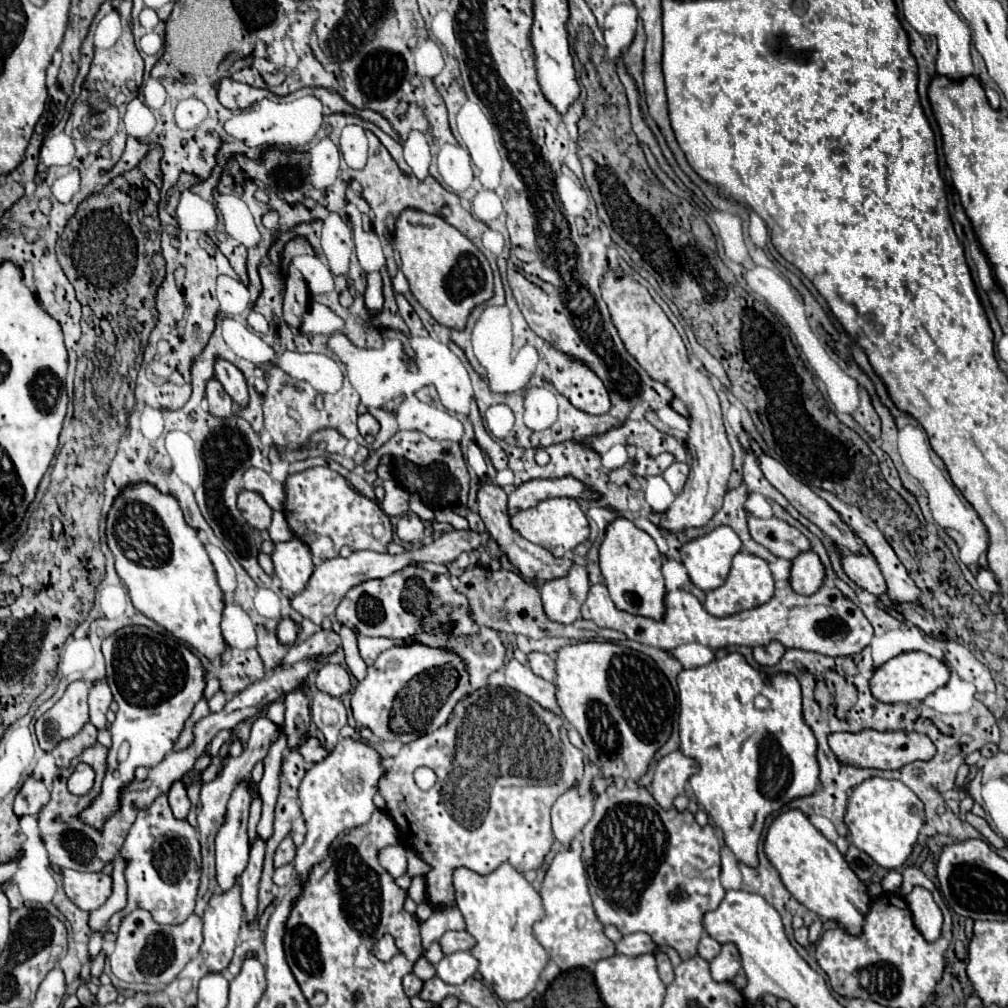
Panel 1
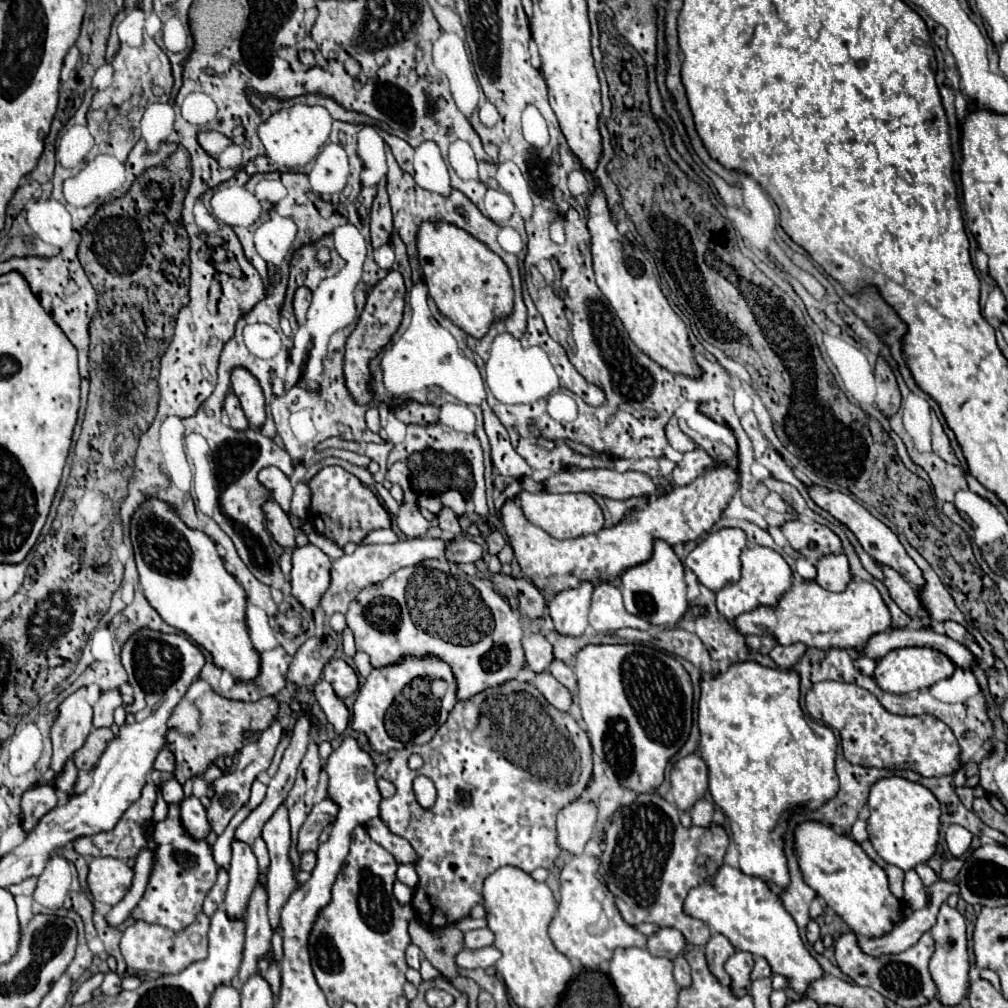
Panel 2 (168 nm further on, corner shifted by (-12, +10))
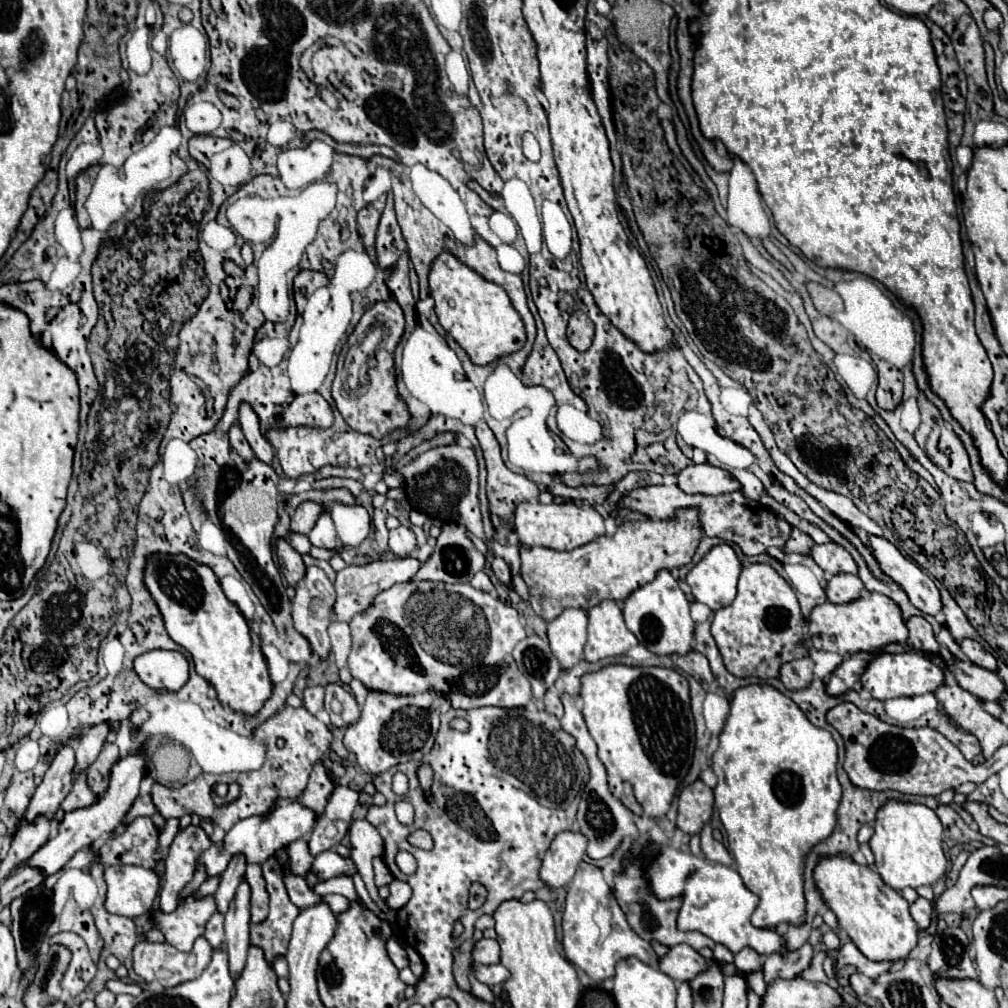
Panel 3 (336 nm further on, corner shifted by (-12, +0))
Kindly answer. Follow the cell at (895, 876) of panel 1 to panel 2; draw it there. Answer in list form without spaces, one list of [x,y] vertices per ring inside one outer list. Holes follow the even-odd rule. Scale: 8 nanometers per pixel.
[[[914,869],[906,871],[904,875],[904,905],[908,905],[910,911],[922,909],[926,905],[926,889]]]

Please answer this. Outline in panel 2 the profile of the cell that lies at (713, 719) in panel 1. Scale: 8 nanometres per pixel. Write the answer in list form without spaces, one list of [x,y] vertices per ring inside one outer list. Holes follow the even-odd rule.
[[[742,661],[742,663],[732,663],[726,673],[712,673],[708,677],[702,677],[700,681],[700,707],[698,707],[698,729],[700,729],[700,755],[708,765],[708,779],[710,779],[710,793],[714,803],[720,807],[723,813],[726,813],[732,829],[732,839],[736,843],[736,849],[740,853],[740,869],[748,875],[754,877],[772,877],[772,881],[778,887],[786,887],[790,883],[788,867],[786,867],[786,857],[782,849],[782,835],[786,831],[786,821],[788,821],[788,809],[794,807],[810,807],[818,809],[824,801],[834,797],[838,793],[838,777],[834,771],[834,757],[836,757],[836,743],[834,743],[834,733],[830,731],[828,725],[824,723],[814,723],[800,707],[800,675],[794,669],[770,669],[754,661]]]

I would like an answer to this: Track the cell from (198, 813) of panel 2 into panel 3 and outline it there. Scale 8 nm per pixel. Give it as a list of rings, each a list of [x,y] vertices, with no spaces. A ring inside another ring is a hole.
[[[186,827],[180,831],[166,855],[164,887],[160,893],[160,911],[172,913],[178,907],[178,891],[192,879],[196,869],[196,855],[212,843],[200,827]]]

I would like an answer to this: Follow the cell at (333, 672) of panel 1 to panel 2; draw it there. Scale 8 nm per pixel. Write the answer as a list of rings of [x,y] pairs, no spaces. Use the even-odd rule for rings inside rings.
[[[332,659],[326,667],[324,667],[324,675],[322,675],[328,683],[332,683],[336,695],[340,699],[350,697],[352,693],[358,691],[358,675],[356,671],[342,659]]]

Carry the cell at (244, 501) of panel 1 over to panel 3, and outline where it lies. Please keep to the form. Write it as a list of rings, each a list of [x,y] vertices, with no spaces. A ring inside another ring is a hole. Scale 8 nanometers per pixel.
[[[278,539],[278,541],[276,541],[276,547],[278,547],[280,571],[282,571],[282,575],[286,577],[288,585],[296,587],[298,581],[306,575],[306,565],[304,565],[300,553],[294,551],[294,549],[290,547],[290,543],[286,543],[284,539]]]

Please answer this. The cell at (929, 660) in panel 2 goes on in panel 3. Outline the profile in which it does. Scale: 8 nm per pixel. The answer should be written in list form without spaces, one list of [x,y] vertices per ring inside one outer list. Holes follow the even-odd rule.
[[[880,651],[880,653],[872,655],[870,663],[866,665],[866,669],[860,677],[860,683],[864,689],[870,691],[870,695],[874,699],[886,701],[886,699],[894,699],[894,697],[912,697],[912,695],[932,693],[936,687],[940,687],[940,683],[944,683],[944,673],[936,663],[932,663],[928,657],[924,657],[920,653]]]

